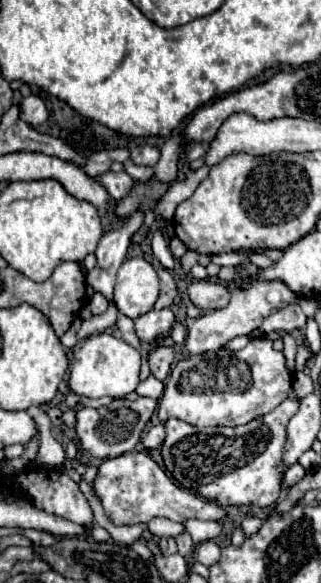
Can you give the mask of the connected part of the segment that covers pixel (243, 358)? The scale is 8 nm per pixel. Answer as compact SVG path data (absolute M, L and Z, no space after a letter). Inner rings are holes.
M267 337L251 339L241 351L221 349L215 353L207 351L201 355L189 355L177 361L171 369L163 397L159 397L157 417L163 423L175 417L197 427L245 425L285 401L291 389L291 379L283 353L275 351L273 341Z

